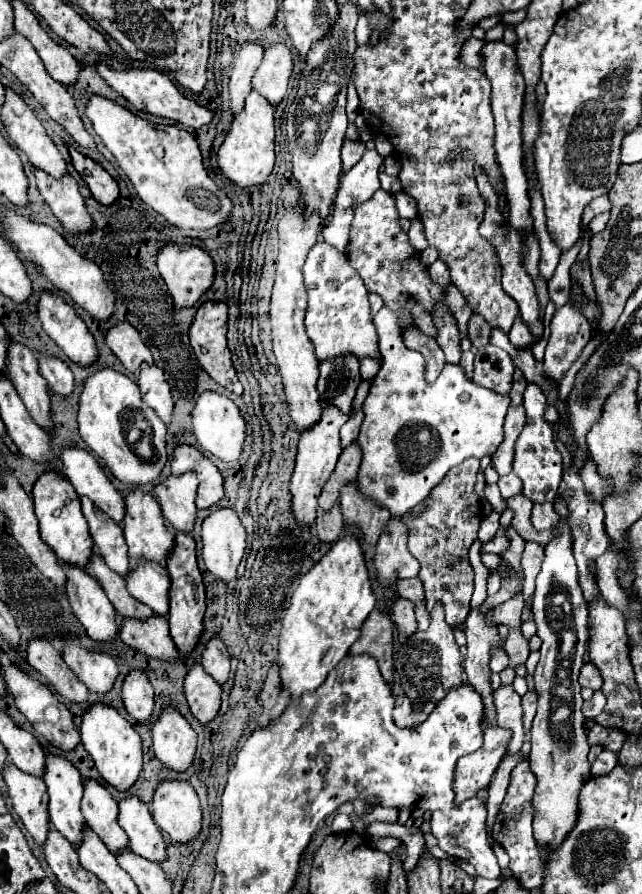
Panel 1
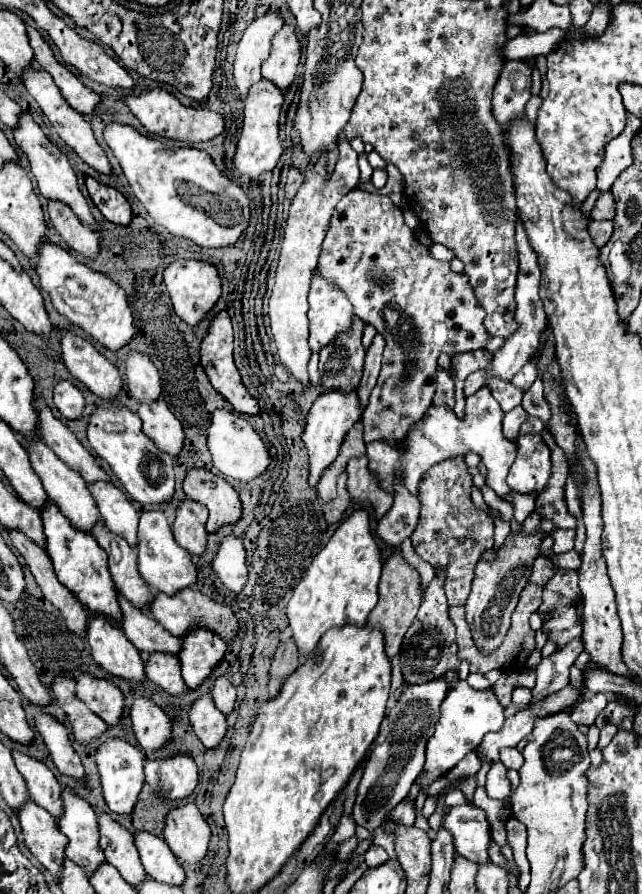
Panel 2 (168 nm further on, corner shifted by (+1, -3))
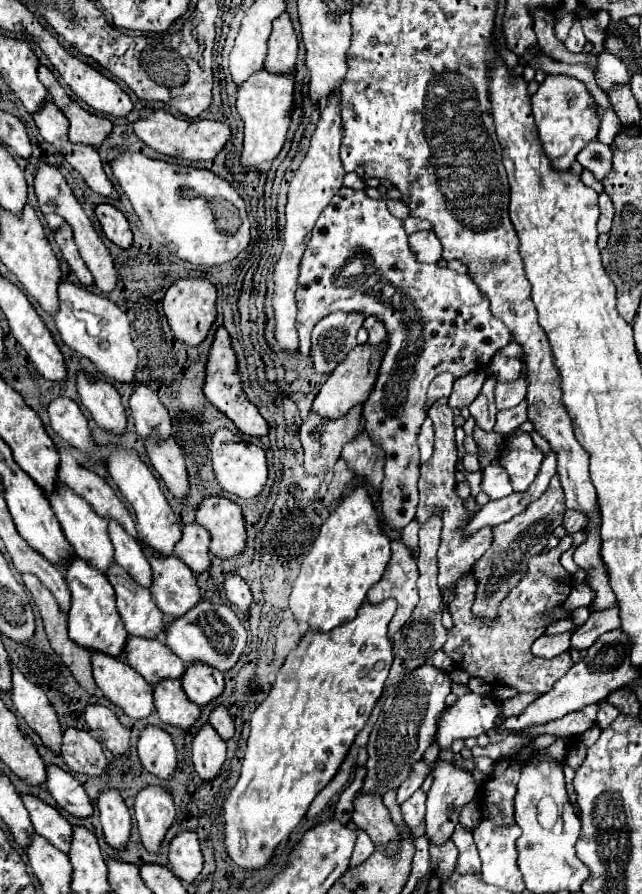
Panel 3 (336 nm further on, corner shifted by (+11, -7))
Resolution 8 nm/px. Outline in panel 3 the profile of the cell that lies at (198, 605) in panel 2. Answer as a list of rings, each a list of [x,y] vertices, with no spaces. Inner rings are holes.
[[[200,601],[188,615],[174,619],[164,629],[164,643],[186,663],[208,663],[220,671],[228,671],[236,665],[244,645],[246,645],[246,629],[242,627],[238,615],[228,605],[214,605],[208,601]]]

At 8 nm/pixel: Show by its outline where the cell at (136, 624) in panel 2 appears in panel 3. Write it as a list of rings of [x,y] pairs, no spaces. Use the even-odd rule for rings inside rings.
[[[130,635],[124,647],[124,659],[134,667],[150,685],[160,679],[180,679],[184,673],[184,661],[174,655],[160,639],[144,639]]]

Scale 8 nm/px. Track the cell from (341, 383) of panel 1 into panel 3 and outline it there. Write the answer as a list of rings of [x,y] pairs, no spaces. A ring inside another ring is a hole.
[[[336,311],[320,319],[312,331],[312,361],[318,373],[332,373],[358,345],[356,333],[362,327],[360,313]]]

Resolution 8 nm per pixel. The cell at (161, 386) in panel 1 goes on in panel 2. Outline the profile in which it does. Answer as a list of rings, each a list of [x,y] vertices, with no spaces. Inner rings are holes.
[[[164,399],[152,405],[140,405],[138,417],[144,423],[144,433],[162,453],[168,453],[170,457],[178,457],[182,453],[184,429],[182,423],[168,409]]]

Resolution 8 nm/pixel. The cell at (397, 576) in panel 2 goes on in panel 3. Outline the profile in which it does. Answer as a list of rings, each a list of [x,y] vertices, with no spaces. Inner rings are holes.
[[[398,539],[392,541],[392,559],[382,575],[382,579],[368,591],[368,603],[378,605],[386,599],[396,599],[398,609],[388,625],[388,637],[392,639],[398,629],[410,619],[412,609],[418,603],[418,567],[410,555],[410,549]]]

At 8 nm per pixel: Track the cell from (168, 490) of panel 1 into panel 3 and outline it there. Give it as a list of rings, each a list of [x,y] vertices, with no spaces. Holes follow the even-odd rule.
[[[198,523],[182,525],[182,539],[174,547],[174,555],[178,555],[192,571],[200,573],[208,569],[210,559],[208,559],[208,541],[210,535],[204,527]]]

